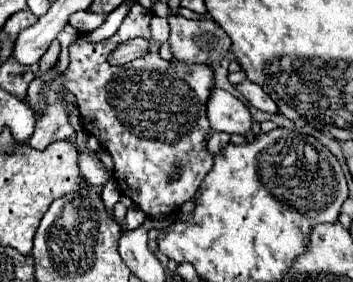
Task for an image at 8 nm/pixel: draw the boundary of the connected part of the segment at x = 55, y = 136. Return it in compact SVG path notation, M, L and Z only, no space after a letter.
M50 72L40 74L28 88L26 98L38 116L36 130L28 140L28 146L32 146L34 150L44 150L56 140L70 140L70 136L74 134L64 102L58 96L58 92L64 90L62 76L64 74L52 78Z

